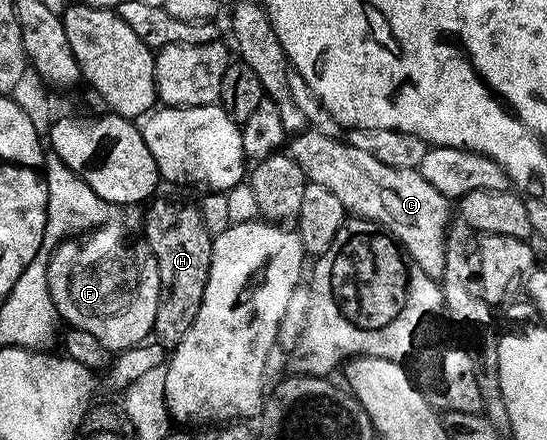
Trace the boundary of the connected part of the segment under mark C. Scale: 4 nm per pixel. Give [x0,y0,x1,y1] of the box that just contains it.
[287,129,451,280]

